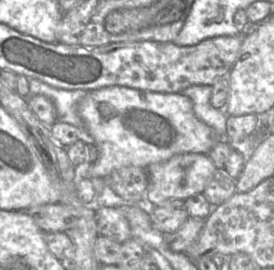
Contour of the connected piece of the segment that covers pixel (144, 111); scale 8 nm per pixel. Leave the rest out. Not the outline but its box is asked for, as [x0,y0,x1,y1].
[78,86,225,179]

